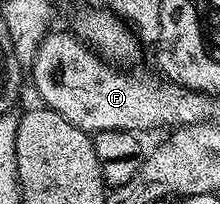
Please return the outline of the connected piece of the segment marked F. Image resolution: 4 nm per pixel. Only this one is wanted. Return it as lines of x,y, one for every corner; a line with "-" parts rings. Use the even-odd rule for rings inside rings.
53,29
40,43
29,75
33,77
40,102
87,134
109,129
136,133
167,129
167,119
151,119
151,111
155,111
151,99
163,99
163,87
179,86
158,72
151,73
141,68
128,70
131,72
127,74
123,72
126,70
96,55
77,35
65,29

